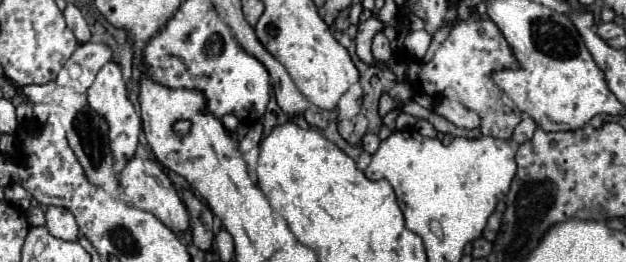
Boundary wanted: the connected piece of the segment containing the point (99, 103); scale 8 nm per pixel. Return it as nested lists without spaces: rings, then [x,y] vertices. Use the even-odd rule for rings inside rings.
[[[109,60],[99,72],[91,88],[87,90],[87,104],[93,112],[101,114],[109,126],[109,148],[113,154],[113,162],[127,162],[129,158],[135,156],[137,144],[139,144],[139,134],[141,134],[141,118],[137,116],[137,110],[131,102],[127,84],[123,80],[123,68],[119,62]]]

